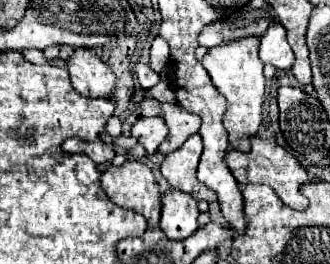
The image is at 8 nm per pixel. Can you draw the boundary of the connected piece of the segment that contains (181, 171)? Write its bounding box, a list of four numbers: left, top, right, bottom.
[161,134,217,202]

